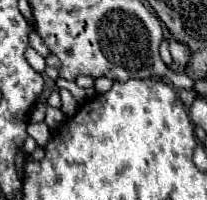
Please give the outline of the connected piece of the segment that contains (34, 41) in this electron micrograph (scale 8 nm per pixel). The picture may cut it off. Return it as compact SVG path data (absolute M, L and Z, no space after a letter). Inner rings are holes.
M33 28L29 30L29 46L35 48L41 56L47 56L47 54L49 54L49 48L43 44L43 40L39 38L39 34L37 34Z

